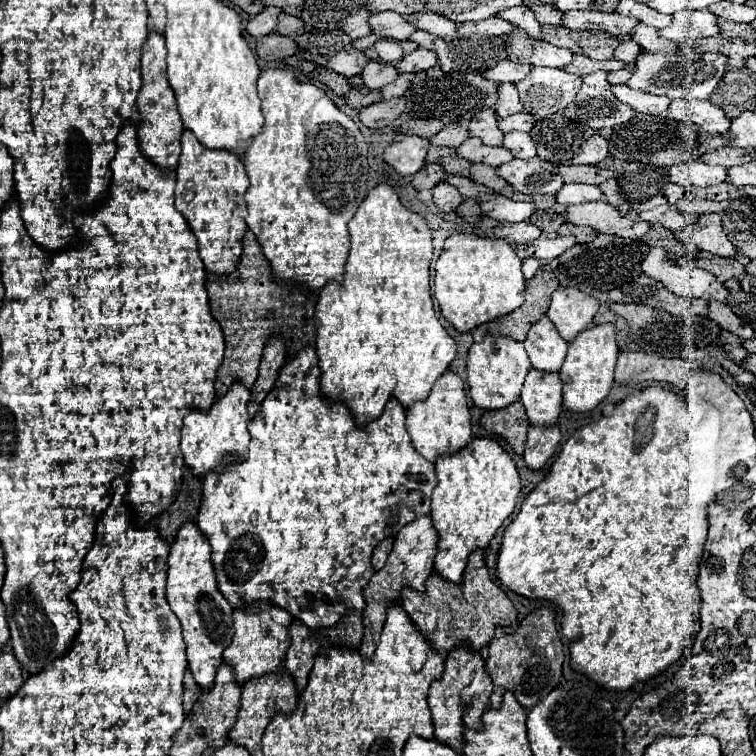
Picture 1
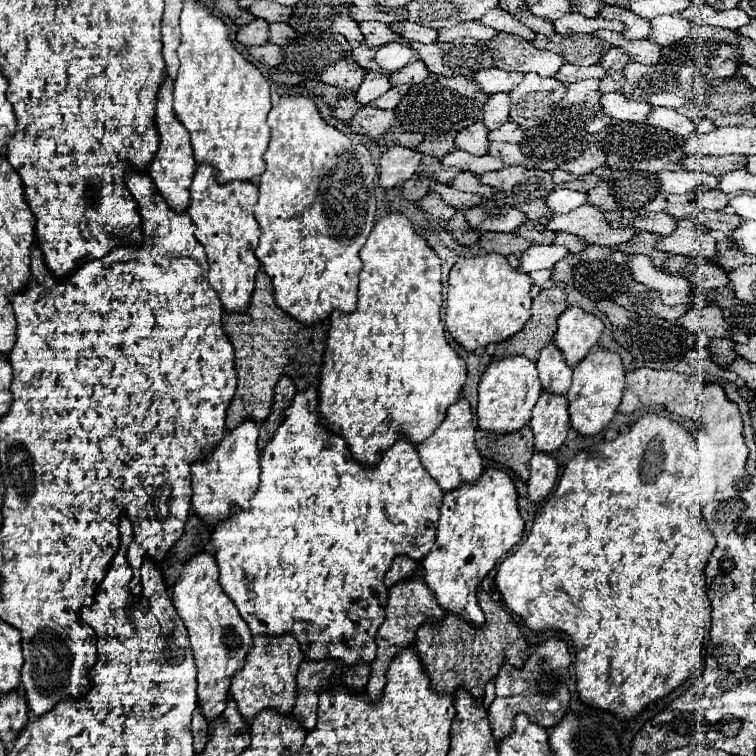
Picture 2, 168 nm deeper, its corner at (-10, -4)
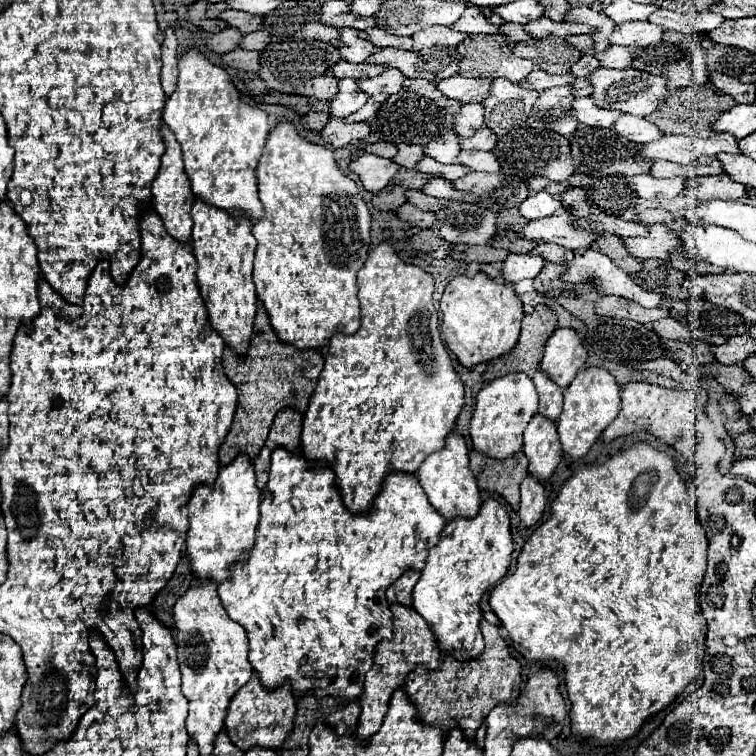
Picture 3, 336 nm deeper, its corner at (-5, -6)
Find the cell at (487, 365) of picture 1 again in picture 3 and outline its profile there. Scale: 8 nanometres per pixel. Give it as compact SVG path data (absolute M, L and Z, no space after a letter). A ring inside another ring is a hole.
M515 371L505 377L493 379L477 393L469 429L473 447L495 459L511 457L523 447L523 431L535 413L537 413L537 391L527 373Z

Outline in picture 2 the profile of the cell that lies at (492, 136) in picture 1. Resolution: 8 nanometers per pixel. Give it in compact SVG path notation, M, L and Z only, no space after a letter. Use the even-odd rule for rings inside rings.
M474 123L468 125L464 131L460 131L454 139L456 149L462 149L470 155L484 155L488 149L488 139L486 139L488 131L484 129L484 123Z

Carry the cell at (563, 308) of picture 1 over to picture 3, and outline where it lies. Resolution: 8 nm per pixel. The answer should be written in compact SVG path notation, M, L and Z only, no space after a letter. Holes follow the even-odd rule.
M559 327L545 345L541 369L547 371L559 387L567 387L575 379L577 371L585 365L585 361L587 349L579 333L571 327Z

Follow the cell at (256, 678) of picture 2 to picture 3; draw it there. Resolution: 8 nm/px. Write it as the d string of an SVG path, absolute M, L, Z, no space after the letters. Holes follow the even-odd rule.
M253 673L247 685L243 685L237 691L237 695L231 699L225 727L231 741L241 751L249 751L255 745L279 749L293 727L293 717L295 717L295 695L291 687L281 687L279 691L267 691L267 687L263 687L259 683L259 677Z

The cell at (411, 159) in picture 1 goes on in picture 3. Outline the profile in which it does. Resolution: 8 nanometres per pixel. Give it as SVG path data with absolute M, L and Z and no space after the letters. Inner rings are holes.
M365 153L365 155L351 161L351 171L355 171L361 177L361 183L367 191L379 193L397 175L399 165L393 159Z

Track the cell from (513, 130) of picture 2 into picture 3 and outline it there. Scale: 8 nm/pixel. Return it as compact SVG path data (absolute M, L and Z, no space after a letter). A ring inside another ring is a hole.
M483 127L477 131L475 137L463 139L463 149L483 149L483 151L491 151L497 145L497 137L489 127Z

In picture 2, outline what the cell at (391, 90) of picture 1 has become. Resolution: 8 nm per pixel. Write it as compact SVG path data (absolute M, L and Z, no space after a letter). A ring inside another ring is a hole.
M400 85L400 87L392 87L392 89L388 89L382 97L378 97L376 99L376 107L378 109L394 109L396 107L396 103L402 99L402 95L406 93L406 89L408 89L408 85Z

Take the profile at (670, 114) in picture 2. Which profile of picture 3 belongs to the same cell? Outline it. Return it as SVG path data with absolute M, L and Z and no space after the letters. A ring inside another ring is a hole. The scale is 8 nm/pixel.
M623 115L615 123L615 131L633 143L651 143L663 137L663 131L659 131L655 123L651 123L647 117L635 117L635 115Z

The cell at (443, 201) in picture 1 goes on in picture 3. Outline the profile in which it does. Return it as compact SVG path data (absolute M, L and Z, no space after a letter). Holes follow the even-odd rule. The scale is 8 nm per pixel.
M405 203L397 209L399 217L403 221L409 221L413 227L421 227L421 229L431 229L437 225L437 217L435 213L427 213L427 211L421 211L419 207L411 205L411 203Z

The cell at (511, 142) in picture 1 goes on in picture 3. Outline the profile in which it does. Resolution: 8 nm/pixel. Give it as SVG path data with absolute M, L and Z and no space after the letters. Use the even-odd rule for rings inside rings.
M477 149L461 151L457 163L467 165L471 171L487 171L487 173L501 171L501 163L493 151L477 151Z

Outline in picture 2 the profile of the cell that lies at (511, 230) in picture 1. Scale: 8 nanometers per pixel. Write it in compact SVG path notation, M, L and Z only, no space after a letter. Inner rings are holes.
M484 233L478 239L478 247L484 249L486 253L500 253L500 255L518 255L524 249L530 247L530 241L516 237L512 233Z

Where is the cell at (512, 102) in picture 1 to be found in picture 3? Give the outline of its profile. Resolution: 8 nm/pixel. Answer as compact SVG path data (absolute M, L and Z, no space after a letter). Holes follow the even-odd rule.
M483 103L463 105L461 111L457 113L457 121L455 121L457 135L471 137L481 127L485 127L485 107L483 107Z

